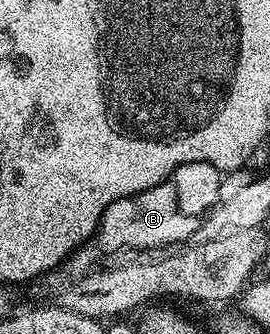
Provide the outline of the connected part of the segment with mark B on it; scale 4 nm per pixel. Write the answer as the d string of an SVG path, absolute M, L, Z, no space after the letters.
M171 181L160 183L138 194L112 202L104 210L90 242L82 243L61 265L70 280L85 278L98 263L101 253L109 255L123 249L155 249L174 246L194 238L201 227L200 216L183 213L177 203L177 192Z

